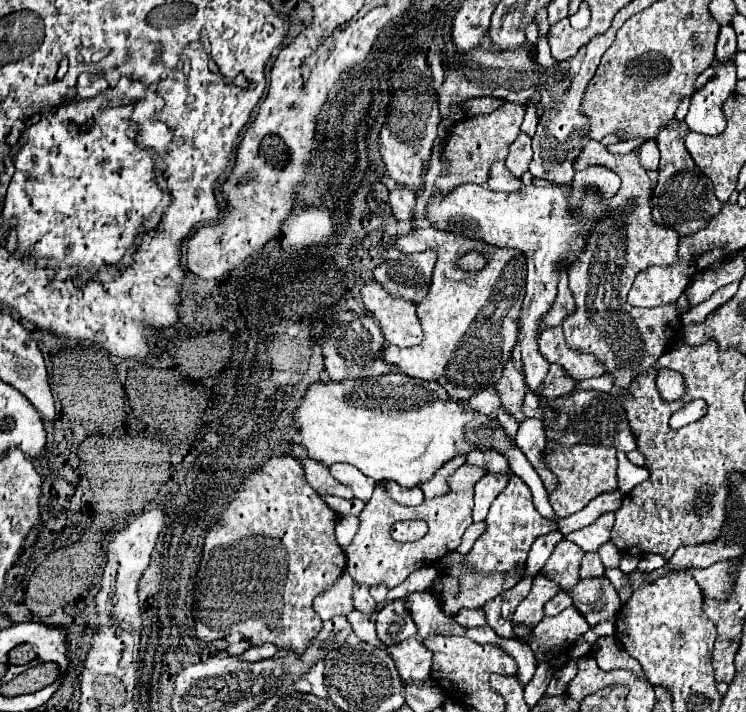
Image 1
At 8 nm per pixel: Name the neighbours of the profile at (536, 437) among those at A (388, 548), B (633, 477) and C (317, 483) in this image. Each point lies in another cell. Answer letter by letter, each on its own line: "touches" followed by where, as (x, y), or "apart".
A: apart
B: apart
C: touches (534, 469)

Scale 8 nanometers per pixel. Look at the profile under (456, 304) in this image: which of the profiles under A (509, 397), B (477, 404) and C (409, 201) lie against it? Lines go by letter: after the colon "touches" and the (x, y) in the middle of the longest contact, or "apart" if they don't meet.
A: touches (502, 369)
B: touches (478, 391)
C: touches (407, 232)

